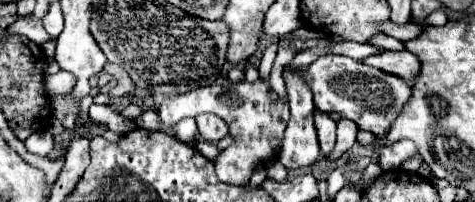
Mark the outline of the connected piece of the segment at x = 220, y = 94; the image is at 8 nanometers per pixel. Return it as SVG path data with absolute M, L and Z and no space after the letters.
M261 79L255 83L247 83L247 81L231 83L231 89L223 87L223 85L207 85L207 87L199 87L195 91L183 93L183 95L165 97L161 101L161 105L157 107L157 113L165 125L163 131L169 135L173 135L169 131L169 125L173 125L185 117L195 117L201 113L219 115L231 127L231 135L235 137L235 143L217 157L217 161L215 161L217 177L223 183L245 185L245 183L249 183L249 177L257 165L267 163L277 157L281 139L283 139L283 131L289 121L287 101L273 99L269 91L271 91L269 85Z

